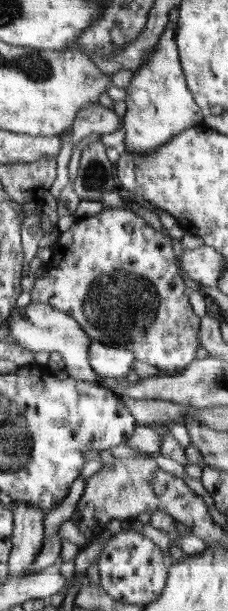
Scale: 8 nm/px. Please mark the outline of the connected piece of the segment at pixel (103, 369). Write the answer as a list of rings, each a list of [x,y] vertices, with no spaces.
[[[95,340],[93,344],[89,344],[87,360],[95,376],[105,376],[105,378],[125,378],[135,364],[135,356],[131,350],[105,346]]]

